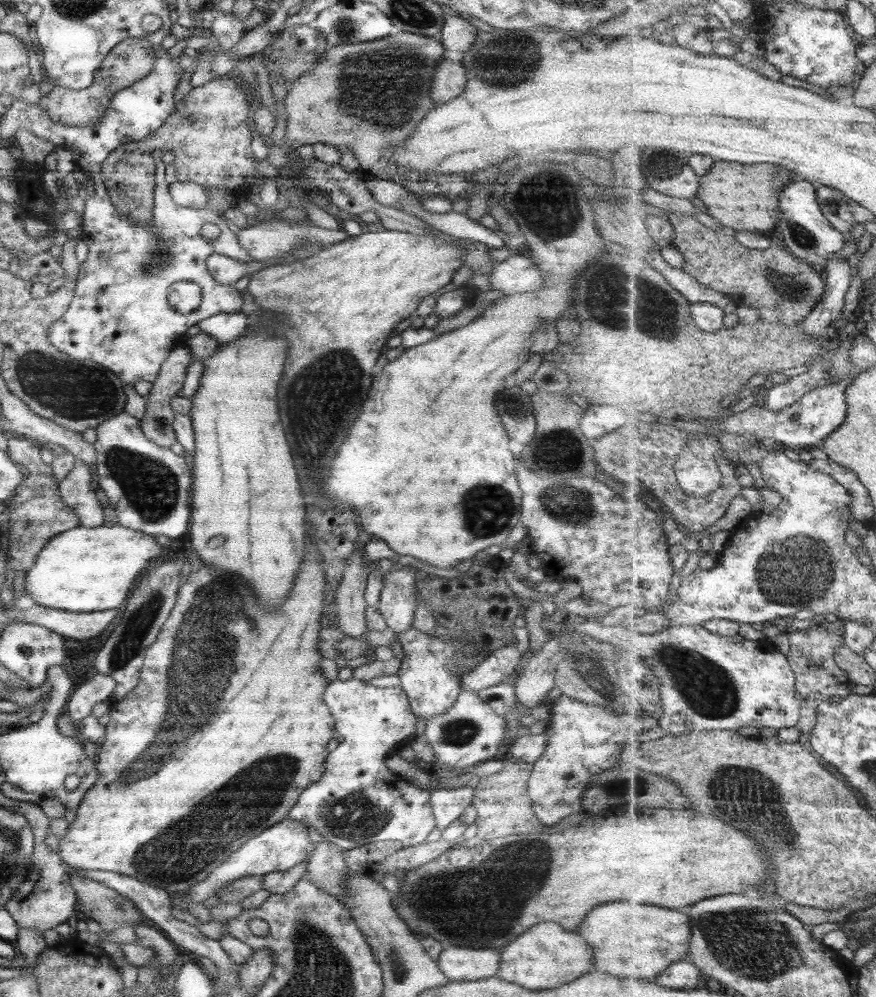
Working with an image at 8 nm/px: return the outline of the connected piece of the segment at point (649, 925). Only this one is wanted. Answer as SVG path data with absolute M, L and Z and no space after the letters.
M609 902L593 908L581 922L581 930L577 928L577 934L593 948L593 970L603 970L617 978L653 980L669 966L687 959L692 922L679 910Z

